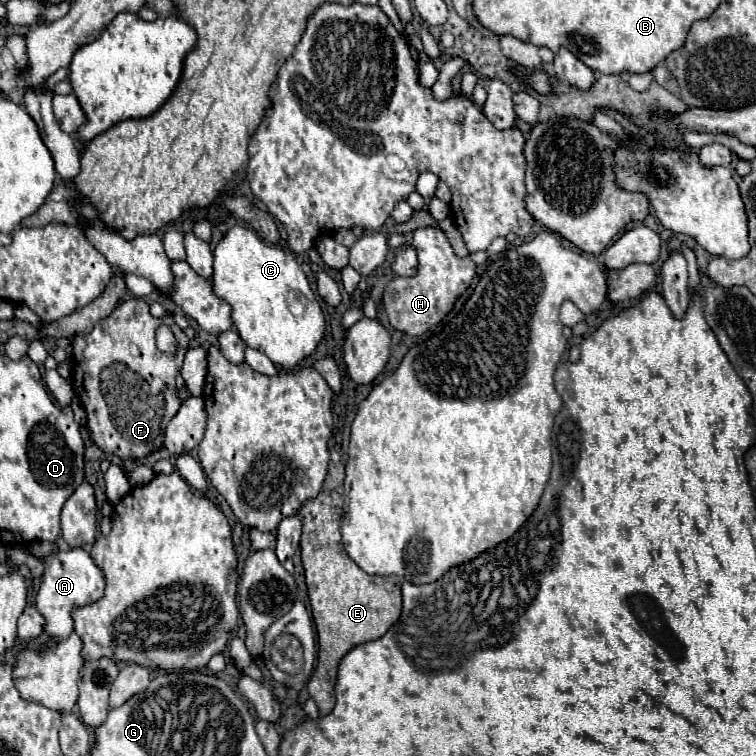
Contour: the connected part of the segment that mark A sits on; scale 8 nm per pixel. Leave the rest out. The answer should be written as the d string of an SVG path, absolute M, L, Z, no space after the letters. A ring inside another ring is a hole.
M82 547L68 549L68 551L58 551L52 553L50 557L44 559L44 575L42 575L42 585L36 595L36 609L44 615L46 619L46 633L52 635L54 639L62 641L72 633L72 617L70 611L74 607L82 607L88 603L98 601L104 595L106 579L102 569L94 563L88 551Z

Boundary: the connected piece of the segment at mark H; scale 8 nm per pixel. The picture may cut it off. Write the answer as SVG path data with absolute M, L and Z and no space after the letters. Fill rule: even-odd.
M438 227L416 229L412 247L418 253L418 273L414 277L394 277L386 285L382 303L394 329L410 337L418 337L438 325L452 311L456 299L470 287L476 273L476 263L472 259L456 257L446 233Z

